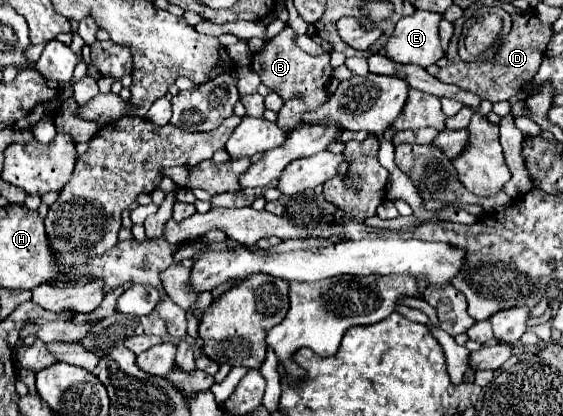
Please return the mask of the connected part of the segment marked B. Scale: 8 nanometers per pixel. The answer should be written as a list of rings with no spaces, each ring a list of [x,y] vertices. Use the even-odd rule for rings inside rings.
[[[285,27],[279,35],[267,41],[259,53],[253,53],[251,67],[259,75],[261,83],[283,99],[283,107],[277,113],[277,125],[285,131],[295,129],[305,111],[313,111],[315,107],[321,105],[321,101],[327,99],[325,83],[331,79],[331,71],[333,71],[329,63],[329,53],[321,53],[321,55],[305,53],[295,43],[295,31],[291,27]],[[295,93],[301,93],[303,97],[295,99]]]

